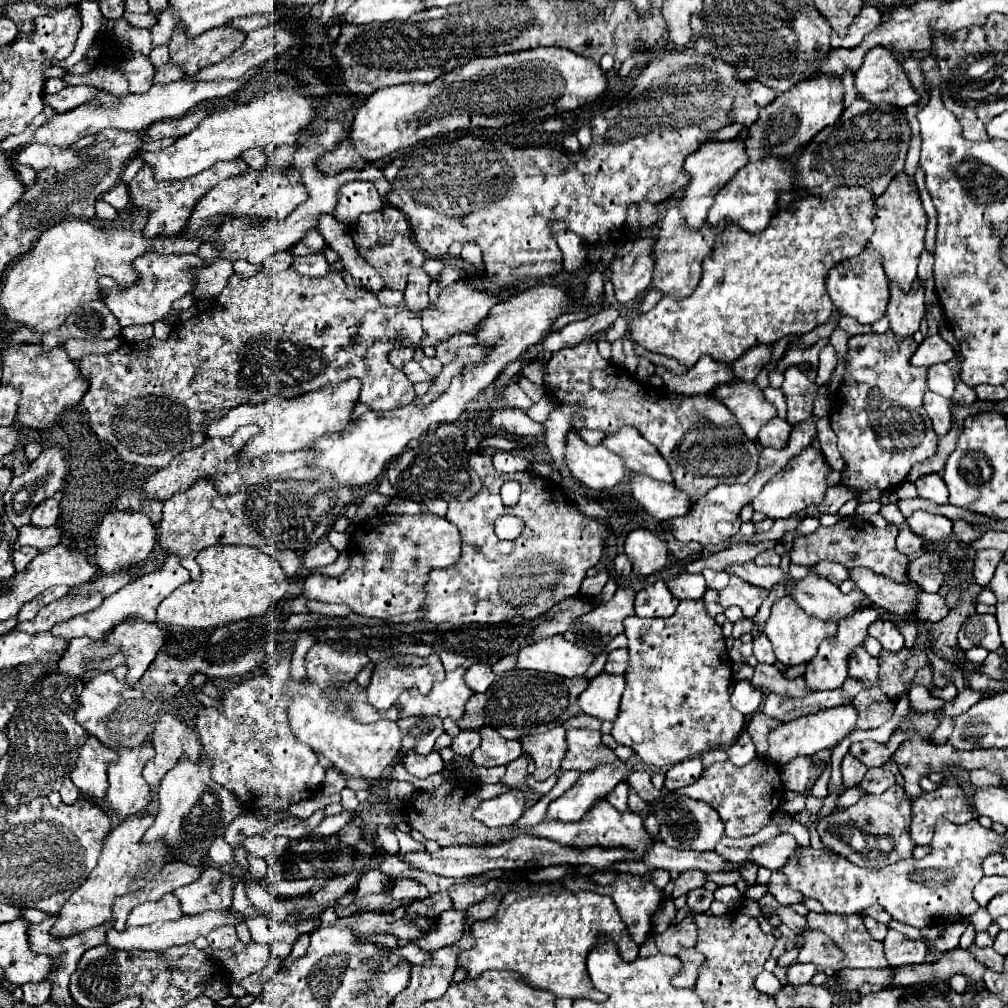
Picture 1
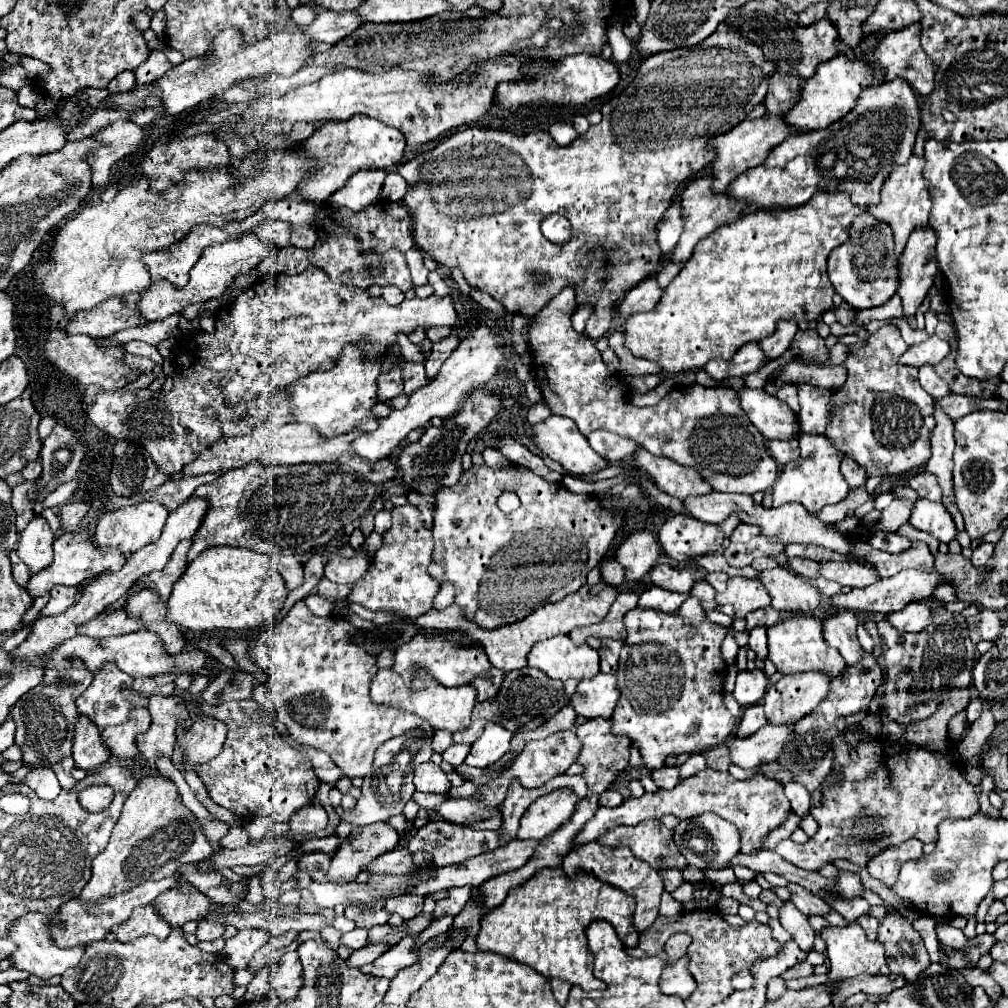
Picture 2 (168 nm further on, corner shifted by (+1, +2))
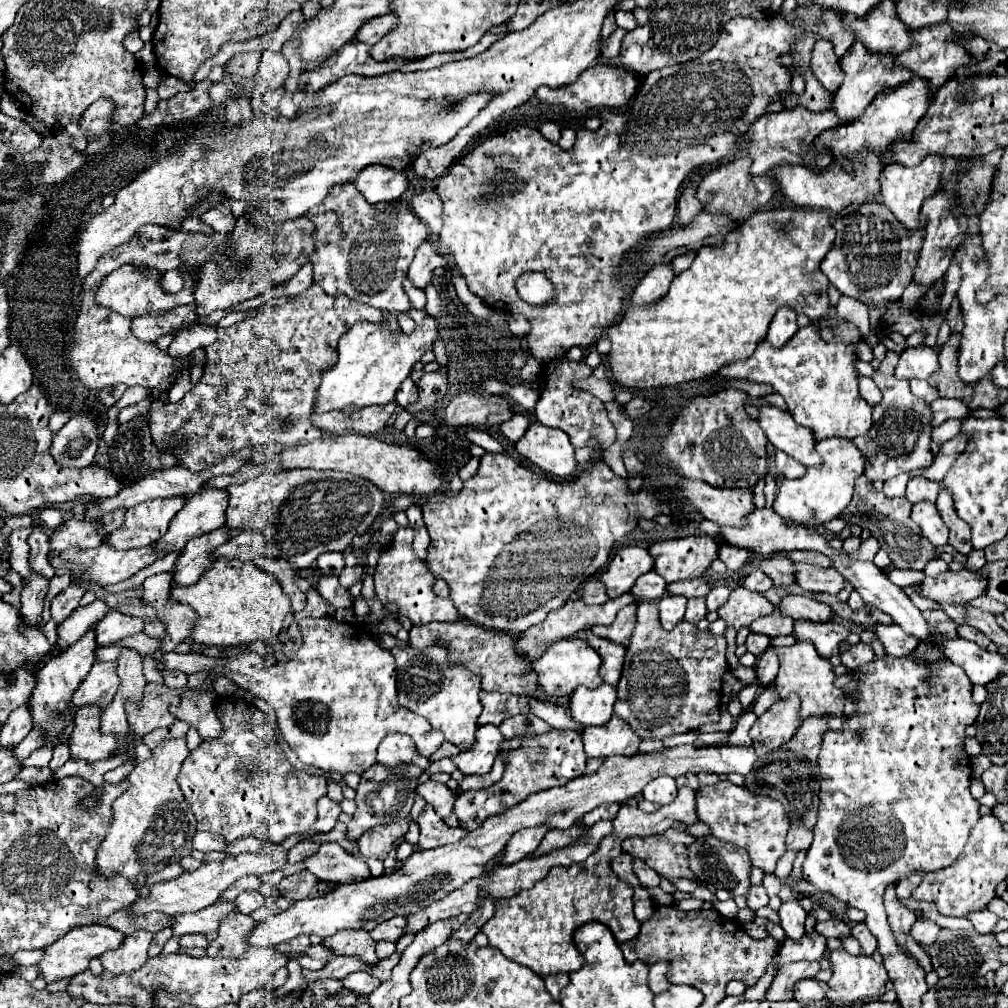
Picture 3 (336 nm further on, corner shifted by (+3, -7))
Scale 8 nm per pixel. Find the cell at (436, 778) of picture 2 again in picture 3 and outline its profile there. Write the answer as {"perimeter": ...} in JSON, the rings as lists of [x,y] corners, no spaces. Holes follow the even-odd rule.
{"perimeter":[[[428,780],[426,784],[418,786],[416,792],[422,794],[424,800],[426,800],[428,804],[434,806],[436,814],[438,814],[442,820],[446,820],[446,818],[454,812],[456,792],[450,790],[446,784],[440,784],[440,782],[432,782],[432,780]]]}

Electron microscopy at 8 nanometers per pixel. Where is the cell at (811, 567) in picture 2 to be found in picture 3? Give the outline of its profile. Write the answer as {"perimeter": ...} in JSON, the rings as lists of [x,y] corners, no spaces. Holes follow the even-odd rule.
{"perimeter":[[[786,556],[764,558],[760,562],[760,570],[764,574],[768,574],[768,578],[772,580],[774,586],[790,586],[790,584],[794,584],[794,578],[792,578],[792,560],[786,558]]]}

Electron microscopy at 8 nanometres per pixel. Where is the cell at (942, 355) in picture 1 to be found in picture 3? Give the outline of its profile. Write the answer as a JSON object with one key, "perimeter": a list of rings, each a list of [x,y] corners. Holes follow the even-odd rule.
{"perimeter":[[[926,344],[908,348],[900,354],[896,366],[896,378],[912,380],[912,378],[928,378],[932,372],[938,370],[938,352]]]}

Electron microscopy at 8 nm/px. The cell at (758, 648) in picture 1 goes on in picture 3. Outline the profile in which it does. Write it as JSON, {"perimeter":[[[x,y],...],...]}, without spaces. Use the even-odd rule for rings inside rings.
{"perimeter":[[[750,632],[750,634],[748,634],[748,640],[746,640],[746,646],[748,646],[748,652],[752,652],[754,656],[760,656],[760,654],[764,654],[764,650],[770,646],[770,638],[764,636],[764,634]]]}

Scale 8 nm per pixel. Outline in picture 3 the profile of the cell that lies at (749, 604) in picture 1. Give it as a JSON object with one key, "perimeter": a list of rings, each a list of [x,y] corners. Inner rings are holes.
{"perimeter":[[[736,588],[732,590],[730,600],[718,610],[720,618],[728,624],[734,626],[736,630],[742,626],[750,626],[754,620],[772,614],[774,604],[770,604],[762,594],[750,592],[746,588]]]}

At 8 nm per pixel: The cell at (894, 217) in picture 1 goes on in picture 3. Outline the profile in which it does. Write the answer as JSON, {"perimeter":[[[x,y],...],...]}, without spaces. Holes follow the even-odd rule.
{"perimeter":[[[932,154],[926,156],[922,164],[918,166],[900,166],[900,164],[892,164],[884,168],[884,174],[880,176],[880,184],[882,184],[882,202],[892,210],[892,214],[896,214],[896,218],[908,228],[918,228],[918,220],[920,220],[920,208],[924,198],[932,196],[938,188],[940,188],[940,180],[942,180],[942,172],[944,172],[944,156],[942,154]]]}

